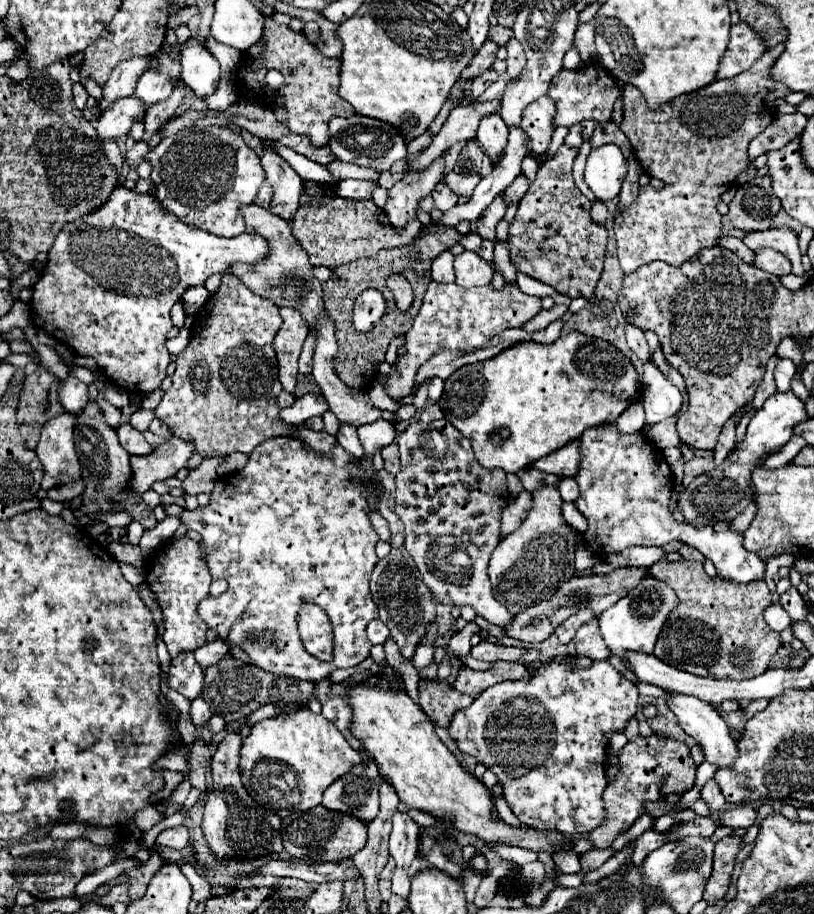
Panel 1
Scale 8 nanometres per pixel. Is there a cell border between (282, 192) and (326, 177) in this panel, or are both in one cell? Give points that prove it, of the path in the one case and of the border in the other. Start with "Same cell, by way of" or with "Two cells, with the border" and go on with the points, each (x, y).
Two cells, with the border (271, 144), (272, 148), (289, 163), (303, 180)

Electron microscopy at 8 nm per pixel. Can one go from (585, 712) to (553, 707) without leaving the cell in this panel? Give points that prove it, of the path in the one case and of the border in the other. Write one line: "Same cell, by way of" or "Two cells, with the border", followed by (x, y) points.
Same cell, by way of (564, 709)

